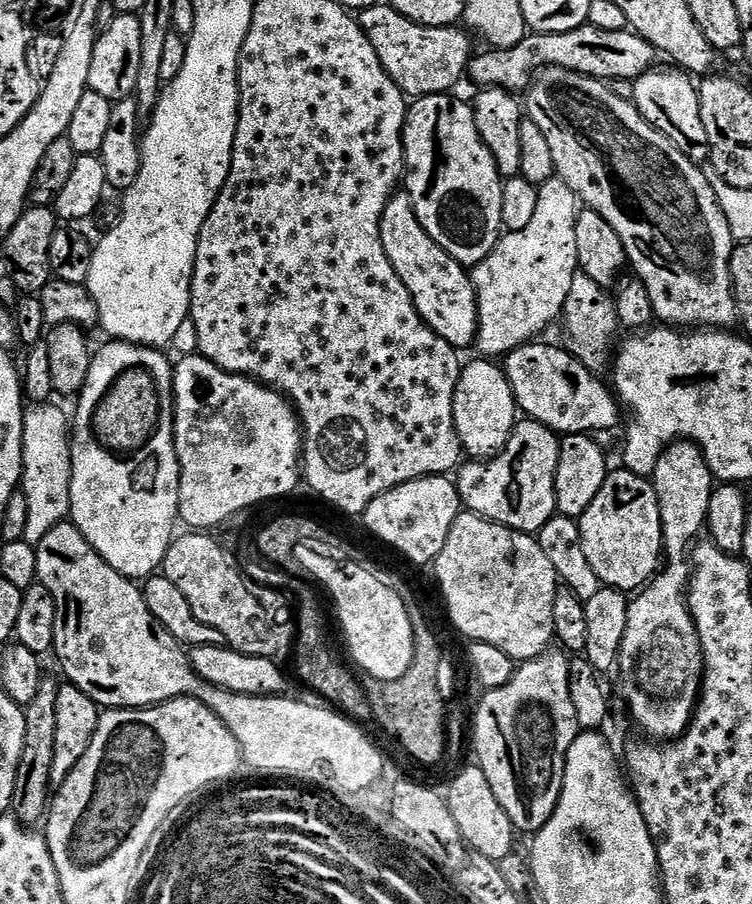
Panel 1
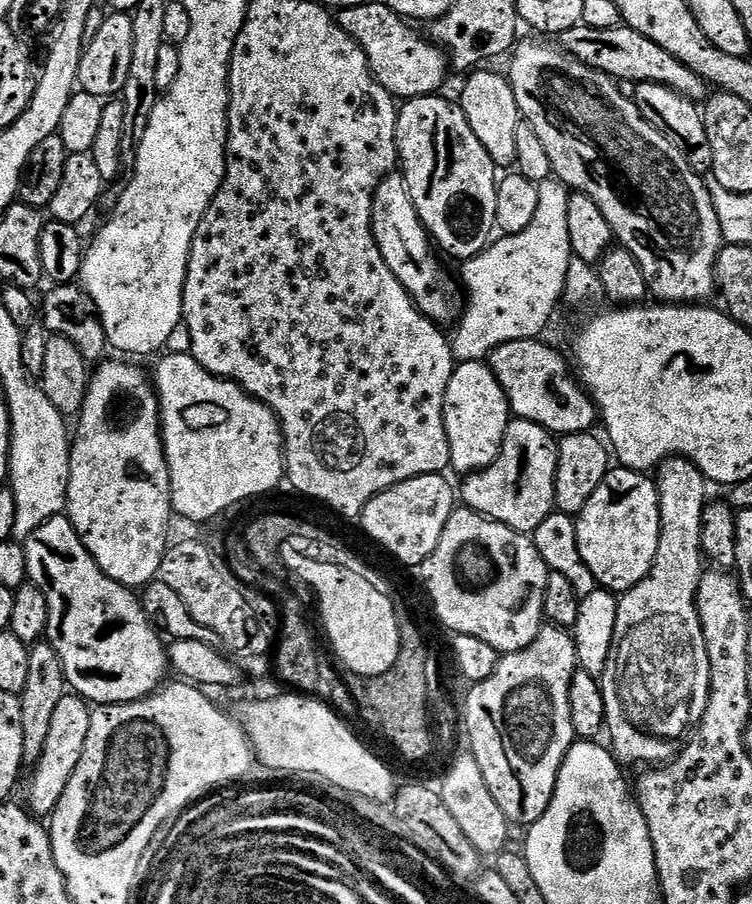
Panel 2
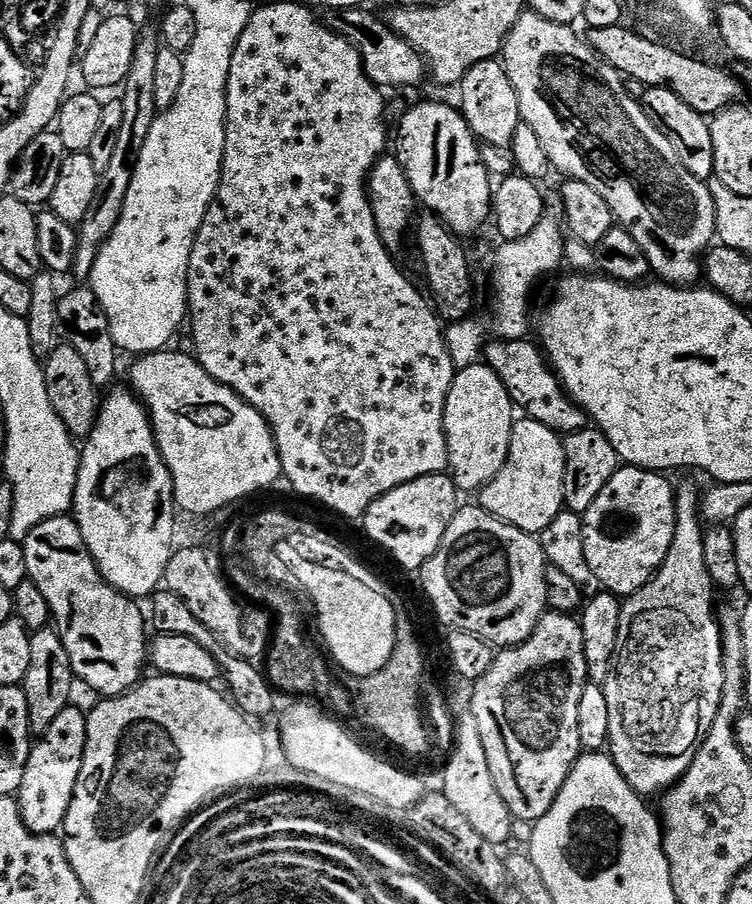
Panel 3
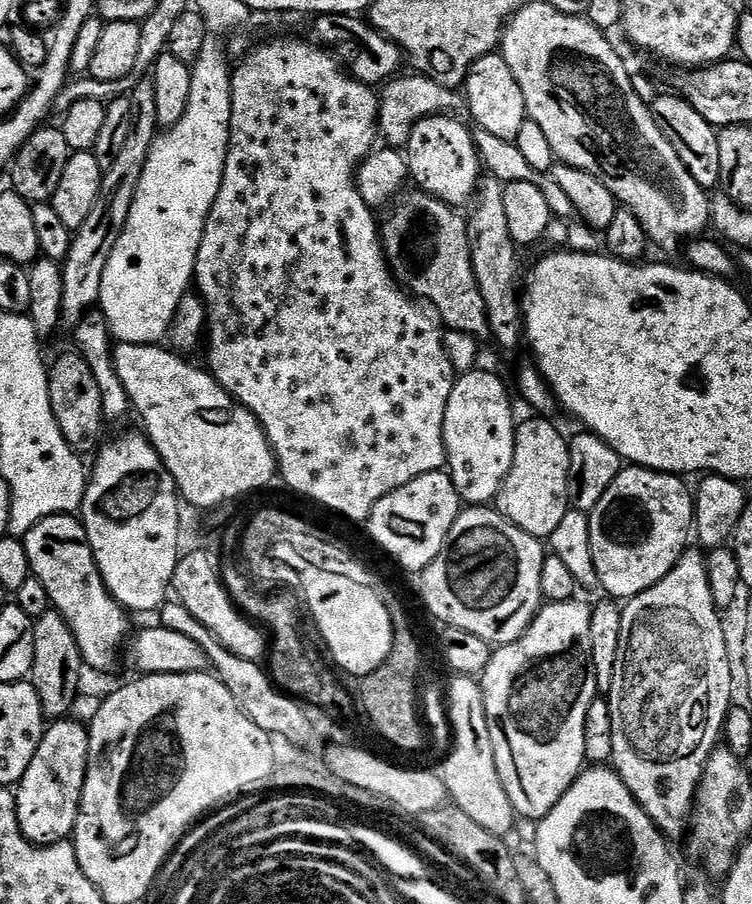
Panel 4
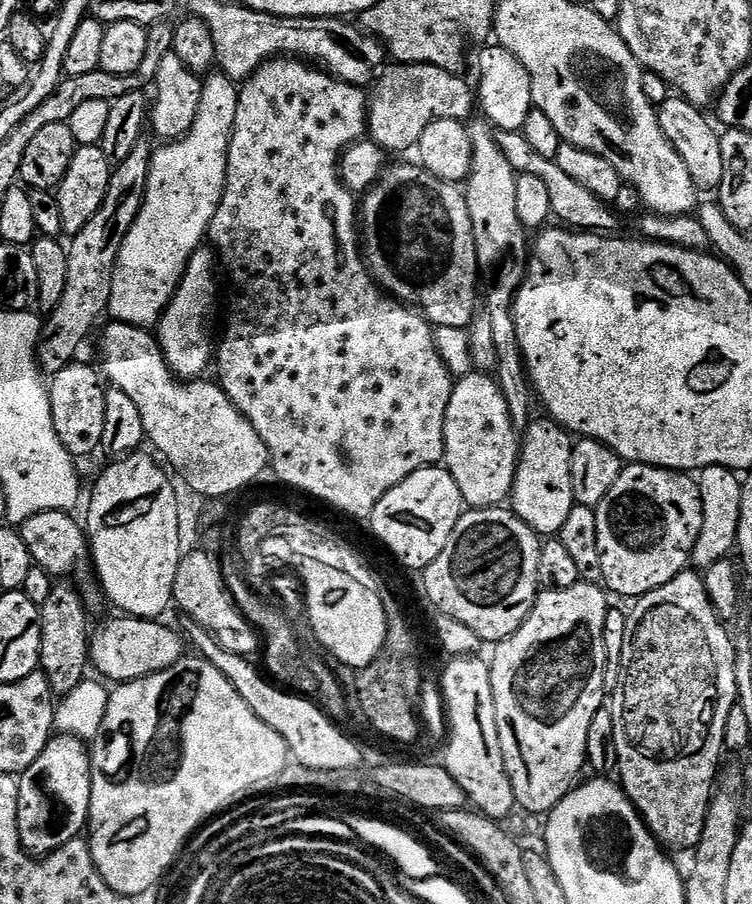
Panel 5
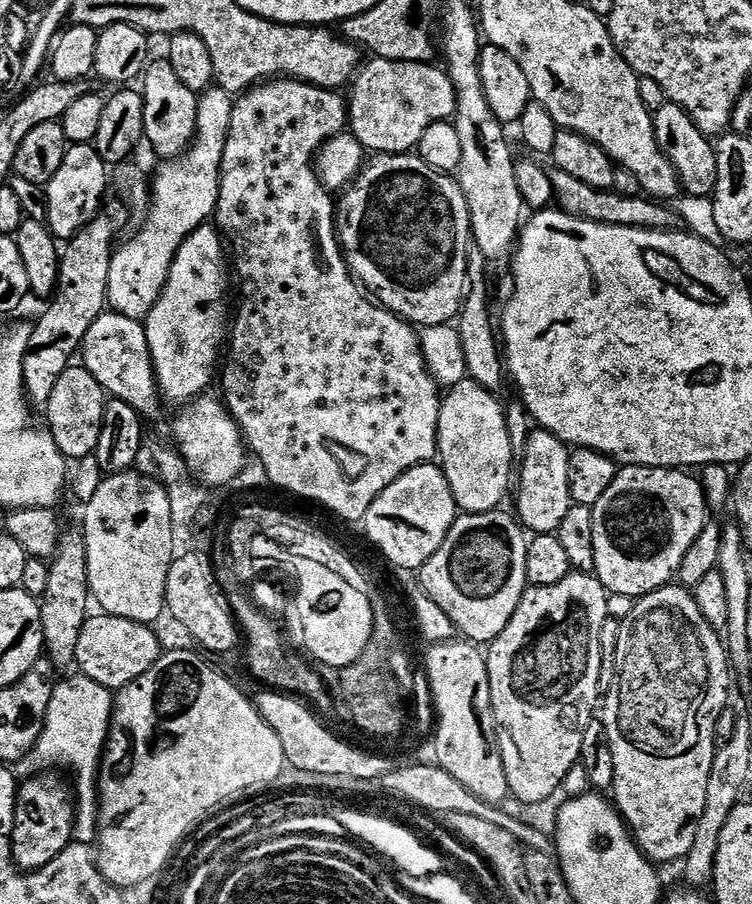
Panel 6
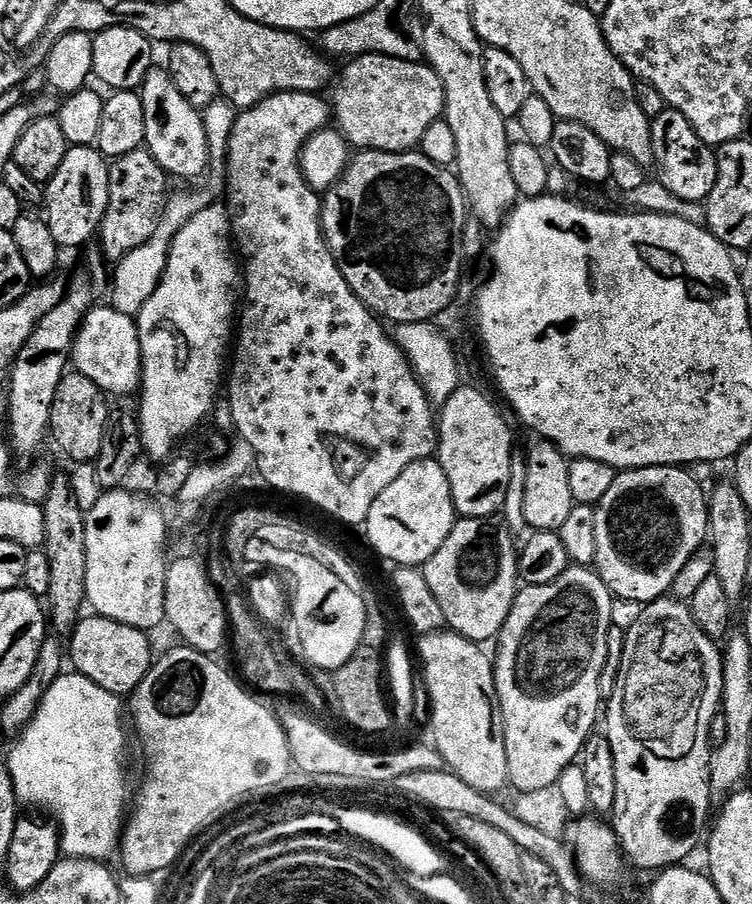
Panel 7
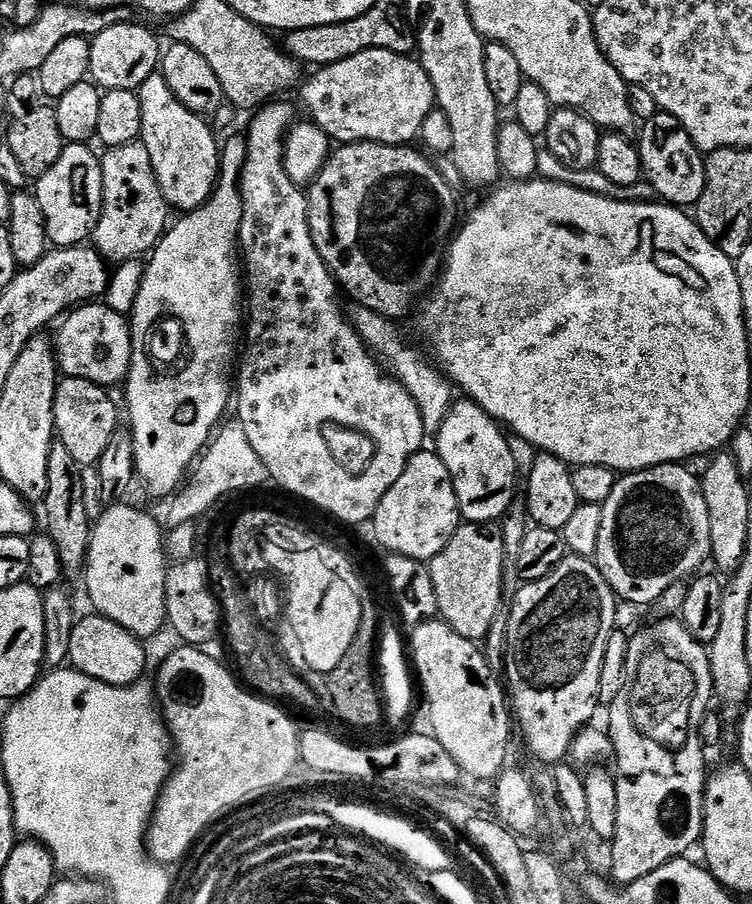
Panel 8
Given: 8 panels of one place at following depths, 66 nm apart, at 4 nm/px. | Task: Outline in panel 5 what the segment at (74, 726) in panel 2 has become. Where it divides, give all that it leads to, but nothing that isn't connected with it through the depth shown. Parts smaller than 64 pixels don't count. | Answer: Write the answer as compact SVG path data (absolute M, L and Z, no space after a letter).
M56 734L34 758L25 772L19 773L16 790L16 832L25 852L39 858L66 846L85 831L90 808L92 762L89 749L71 734Z

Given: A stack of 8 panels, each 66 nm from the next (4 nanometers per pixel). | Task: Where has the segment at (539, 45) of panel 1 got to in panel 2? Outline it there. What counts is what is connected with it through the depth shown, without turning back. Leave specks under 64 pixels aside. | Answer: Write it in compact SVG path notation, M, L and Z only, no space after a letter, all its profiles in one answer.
M587 26L575 27L567 37L567 51L577 56L583 64L589 64L591 68L597 68L605 72L617 82L633 80L633 85L661 84L672 88L676 92L687 96L693 102L704 102L709 99L710 90L706 81L694 70L688 68L674 54L668 54L650 38L638 34L627 26L618 28L590 28Z

